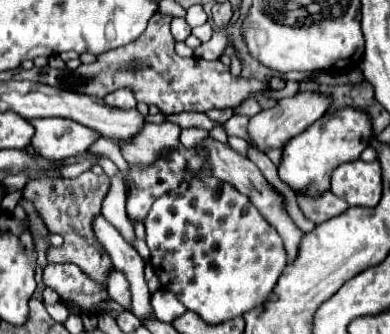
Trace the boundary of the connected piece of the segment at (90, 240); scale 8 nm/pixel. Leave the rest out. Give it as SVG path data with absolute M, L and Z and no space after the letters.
M84 172L80 178L58 178L58 182L50 182L50 178L36 180L36 186L24 186L22 198L32 202L34 210L46 224L50 232L56 232L64 238L64 244L60 248L48 248L46 260L48 264L76 264L82 272L86 272L94 282L106 286L108 272L112 268L110 256L104 252L102 244L94 236L92 222L100 212L100 204L108 192L110 178L106 174L96 176L94 172Z

